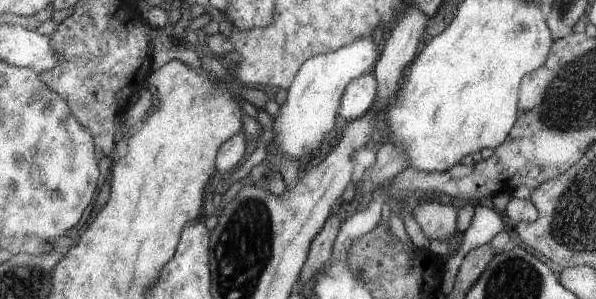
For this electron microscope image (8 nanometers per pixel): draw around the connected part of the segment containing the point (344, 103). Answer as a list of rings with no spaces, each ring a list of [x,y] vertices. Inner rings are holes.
[[[371,70],[352,78],[342,95],[338,115],[347,122],[364,115],[376,98],[377,88],[379,87]]]

